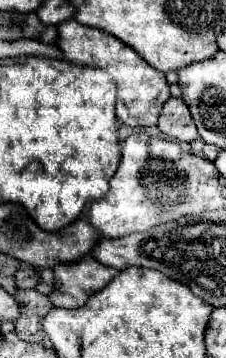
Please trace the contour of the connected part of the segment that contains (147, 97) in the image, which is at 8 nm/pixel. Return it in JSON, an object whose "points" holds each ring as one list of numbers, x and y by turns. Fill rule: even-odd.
{"points":[[66,20,58,24,58,40,56,46,60,48,62,56,74,64,82,66,96,66,106,70,118,86,118,100,116,100,116,116,126,126,154,126,158,122,162,104,170,98,168,82,162,72,148,66,130,46,120,42,118,38,90,26,82,26,76,20]]}

